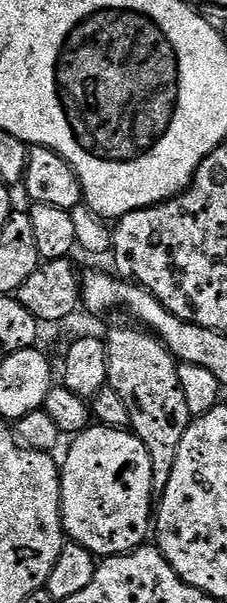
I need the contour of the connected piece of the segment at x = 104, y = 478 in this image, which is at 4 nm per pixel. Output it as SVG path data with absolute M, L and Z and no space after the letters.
M92 425L74 436L70 443L67 456L61 459L59 477L66 538L89 549L96 557L124 555L144 546L153 531L153 465L143 442L130 430Z

